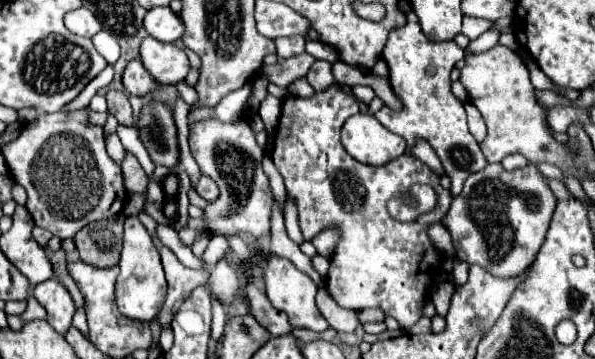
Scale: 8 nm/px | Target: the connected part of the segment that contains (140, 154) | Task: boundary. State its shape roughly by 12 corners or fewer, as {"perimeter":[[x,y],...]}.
{"perimeter":[[118,126],[124,148],[138,158],[152,180],[154,164],[136,128]]}

